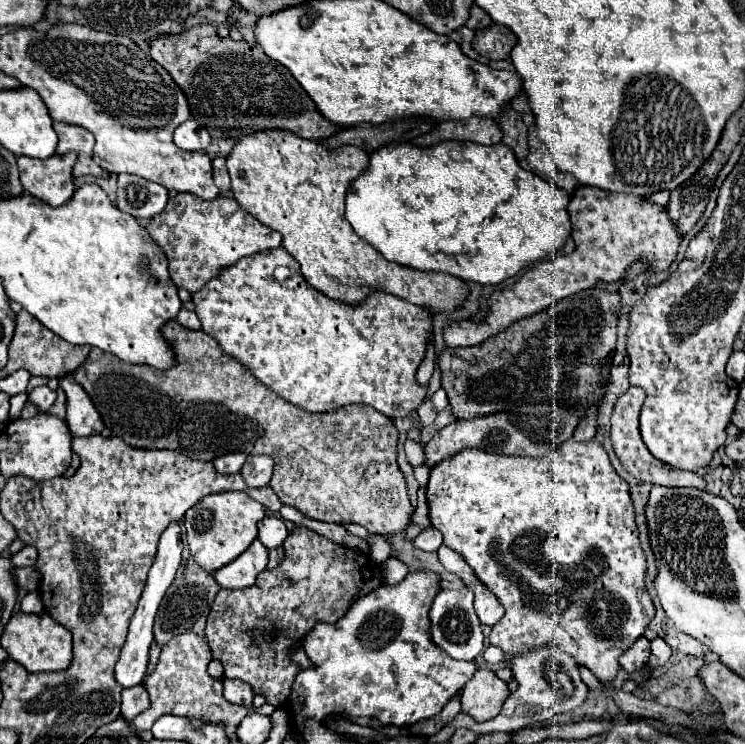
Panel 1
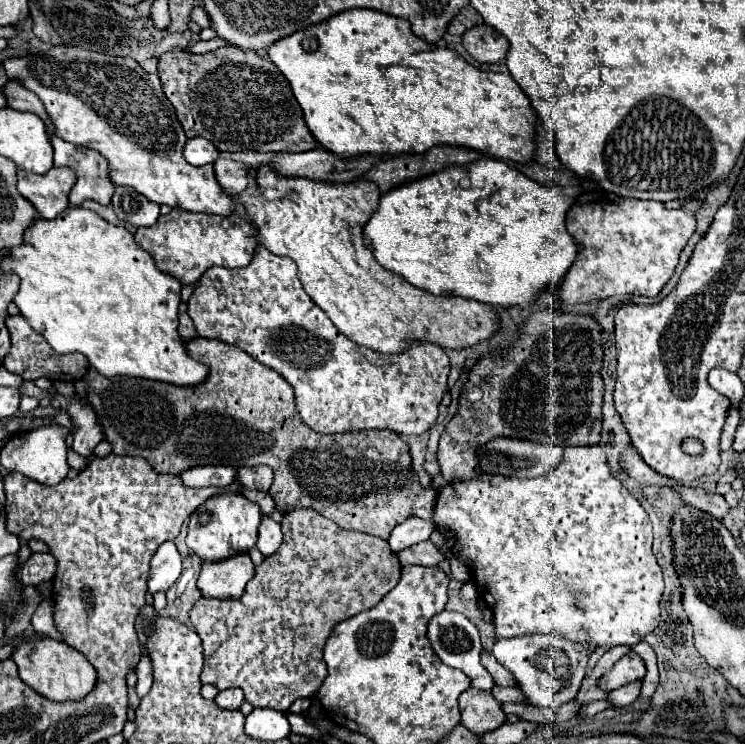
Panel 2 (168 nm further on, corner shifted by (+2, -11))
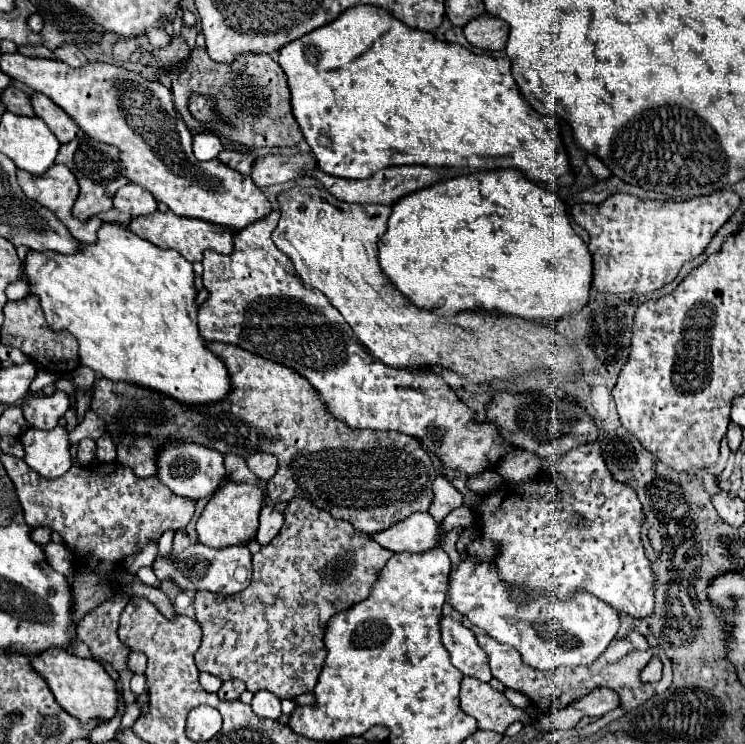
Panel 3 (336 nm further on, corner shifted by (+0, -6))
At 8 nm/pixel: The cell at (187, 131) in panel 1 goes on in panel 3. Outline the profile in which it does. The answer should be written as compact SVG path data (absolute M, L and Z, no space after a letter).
M196 134L194 136L194 156L198 160L212 160L222 152L222 144L218 136L212 134Z

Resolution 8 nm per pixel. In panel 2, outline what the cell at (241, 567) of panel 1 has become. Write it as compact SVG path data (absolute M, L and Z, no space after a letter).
M240 553L234 559L230 557L220 563L204 563L198 577L198 589L204 593L204 597L238 599L254 571L256 567L248 553Z

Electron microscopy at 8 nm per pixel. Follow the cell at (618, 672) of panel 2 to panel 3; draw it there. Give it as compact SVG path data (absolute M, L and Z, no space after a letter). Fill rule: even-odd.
M631 631L625 637L613 640L599 656L598 662L592 662L590 666L558 666L550 672L542 672L542 670L534 670L532 666L526 666L522 662L522 656L518 654L518 650L496 642L488 634L478 636L478 644L488 656L492 676L498 678L506 688L526 694L530 698L532 706L536 710L544 710L544 712L556 712L560 708L566 708L572 702L576 702L578 698L586 696L588 692L592 692L594 688L600 688L600 686L612 688L620 696L620 708L624 712L630 712L630 710L638 708L642 702L646 702L648 698L652 698L654 694L662 694L672 684L672 664L664 656L662 648L648 646L647 639L636 631ZM654 650L664 662L664 676L656 684L644 684L644 682L640 682L640 670L650 662L650 658L654 656Z

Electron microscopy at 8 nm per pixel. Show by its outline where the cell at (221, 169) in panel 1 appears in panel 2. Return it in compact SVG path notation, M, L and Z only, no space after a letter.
M232 159L214 161L216 179L218 179L222 191L228 195L236 195L246 187L246 169L248 167L244 163L236 163Z

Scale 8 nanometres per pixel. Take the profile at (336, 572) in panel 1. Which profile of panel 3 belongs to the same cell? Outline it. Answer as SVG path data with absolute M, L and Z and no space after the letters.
M294 498L286 510L284 510L284 526L280 530L280 534L274 538L274 542L266 544L260 548L258 554L252 556L252 582L246 590L234 594L234 596L222 596L222 594L214 594L214 592L196 592L196 600L194 600L194 608L196 608L196 620L198 624L202 626L202 646L198 648L196 652L196 666L198 670L202 672L210 672L214 676L218 676L220 680L242 680L246 684L246 688L250 692L258 692L258 690L270 690L272 694L276 694L280 700L284 698L294 698L294 696L300 696L304 692L312 692L314 686L316 686L316 680L318 680L318 674L320 674L320 668L322 668L322 662L324 662L324 656L326 656L326 650L324 650L324 630L326 630L326 624L328 620L340 612L340 610L348 610L350 606L354 606L356 602L362 602L364 598L370 596L370 590L374 586L374 580L378 576L378 572L386 566L386 562L390 560L392 552L382 548L380 544L376 544L368 534L362 534L360 530L354 530L354 526L350 526L350 522L346 520L336 520L334 516L326 514L324 510L318 510L314 508L310 502L306 502L304 498Z

